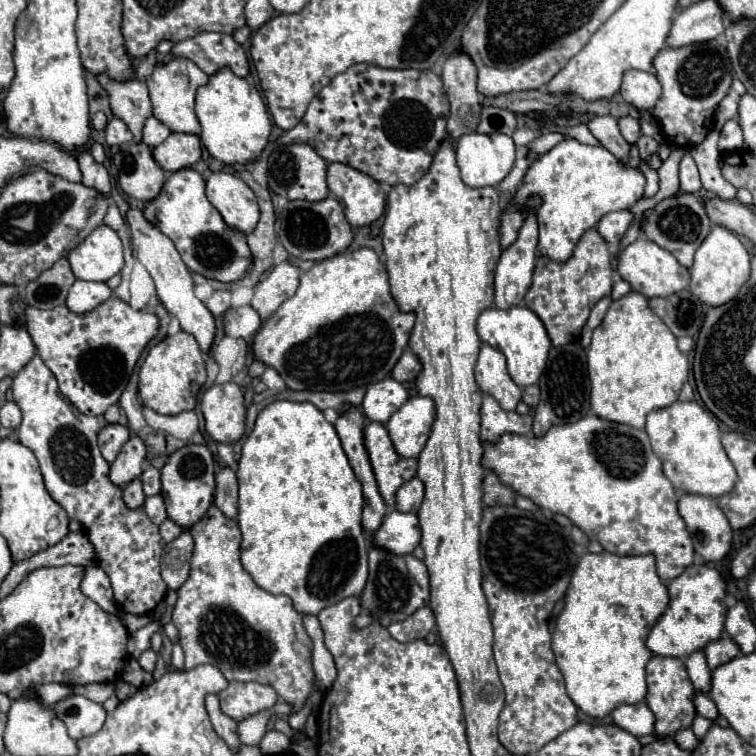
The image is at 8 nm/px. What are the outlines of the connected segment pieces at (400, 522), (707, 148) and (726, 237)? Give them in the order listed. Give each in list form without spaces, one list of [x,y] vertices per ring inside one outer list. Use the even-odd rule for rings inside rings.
[[[392,510],[384,516],[384,522],[382,522],[378,534],[380,536],[376,536],[376,544],[380,548],[386,548],[386,550],[398,552],[398,554],[410,554],[420,542],[418,516],[412,512],[406,514],[406,512]]]
[[[710,130],[710,136],[702,144],[696,144],[692,148],[692,158],[698,164],[700,178],[704,188],[724,200],[736,198],[736,188],[722,176],[720,170],[720,152],[718,152],[718,130]]]
[[[714,226],[710,236],[706,236],[702,246],[696,250],[690,276],[692,276],[690,292],[694,292],[698,300],[702,300],[708,306],[722,306],[734,300],[738,288],[742,288],[750,278],[750,254],[734,232],[722,226]]]

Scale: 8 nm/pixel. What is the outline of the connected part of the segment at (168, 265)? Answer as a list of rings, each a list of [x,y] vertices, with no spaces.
[[[130,208],[126,212],[126,222],[130,226],[132,244],[136,248],[136,258],[138,258],[138,262],[144,264],[144,268],[152,276],[160,302],[164,304],[164,308],[174,318],[180,320],[182,330],[188,332],[188,334],[192,334],[196,338],[196,342],[200,344],[200,348],[204,352],[208,352],[210,344],[214,340],[216,322],[214,322],[214,316],[210,314],[210,310],[198,298],[194,298],[194,284],[192,284],[190,270],[184,266],[184,262],[182,262],[178,250],[174,248],[172,240],[166,238],[166,236],[162,236],[162,232],[158,232],[158,228],[144,218],[144,212],[140,208]]]

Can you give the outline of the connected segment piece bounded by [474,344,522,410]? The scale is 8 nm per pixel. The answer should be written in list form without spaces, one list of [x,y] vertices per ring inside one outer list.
[[[482,344],[474,372],[484,394],[494,396],[504,410],[516,410],[518,402],[522,400],[522,388],[510,378],[506,370],[506,358],[500,350]]]

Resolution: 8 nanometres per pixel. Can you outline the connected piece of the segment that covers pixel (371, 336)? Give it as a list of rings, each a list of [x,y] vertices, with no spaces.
[[[360,248],[322,260],[304,272],[296,294],[288,298],[256,332],[252,340],[252,354],[254,360],[274,368],[292,390],[346,392],[350,388],[370,386],[384,380],[390,374],[390,368],[398,362],[398,356],[402,356],[412,326],[414,314],[406,314],[396,308],[396,302],[390,296],[388,274],[376,252]]]

